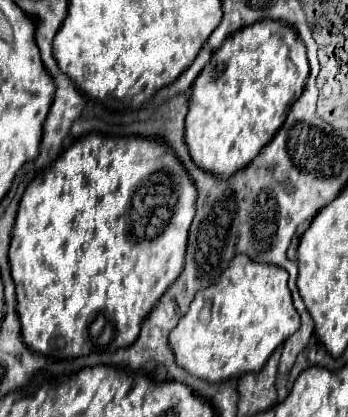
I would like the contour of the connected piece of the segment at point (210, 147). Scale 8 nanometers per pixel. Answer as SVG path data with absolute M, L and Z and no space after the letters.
M260 20L228 36L214 52L212 60L204 66L198 80L192 84L190 112L186 116L186 146L192 160L206 172L224 178L252 162L260 148L272 140L276 130L282 126L290 106L300 98L308 72L306 46L290 24L278 20Z

